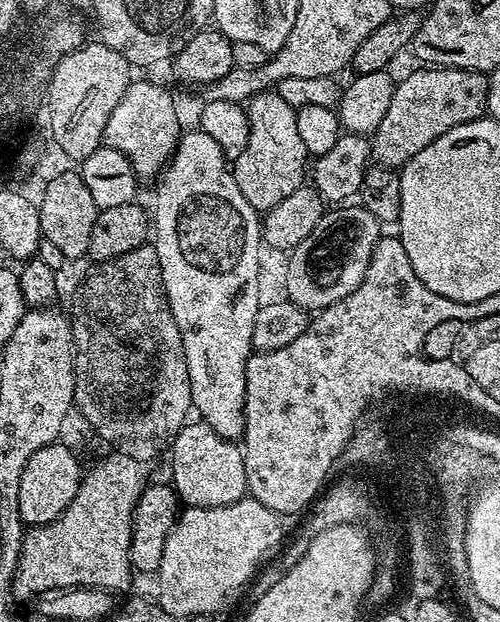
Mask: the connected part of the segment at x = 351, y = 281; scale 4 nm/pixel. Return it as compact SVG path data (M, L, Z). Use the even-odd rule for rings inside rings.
M341 204L326 209L319 224L315 224L315 232L288 255L284 297L305 311L320 312L343 300L343 296L351 296L363 284L371 252L375 252L375 244L382 236L383 223L363 205Z

